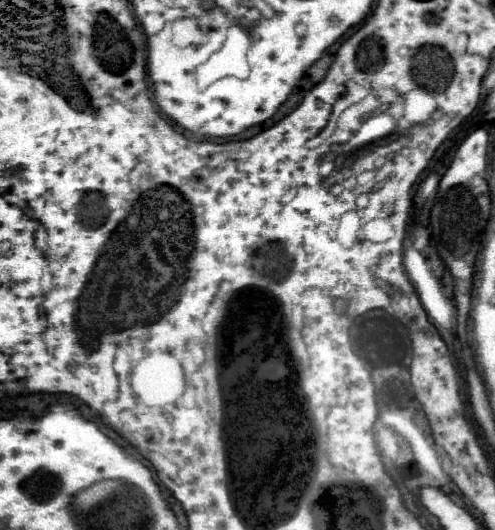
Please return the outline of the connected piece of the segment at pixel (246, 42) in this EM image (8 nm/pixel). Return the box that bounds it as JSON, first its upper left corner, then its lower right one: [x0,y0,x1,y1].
[202,24,253,80]

